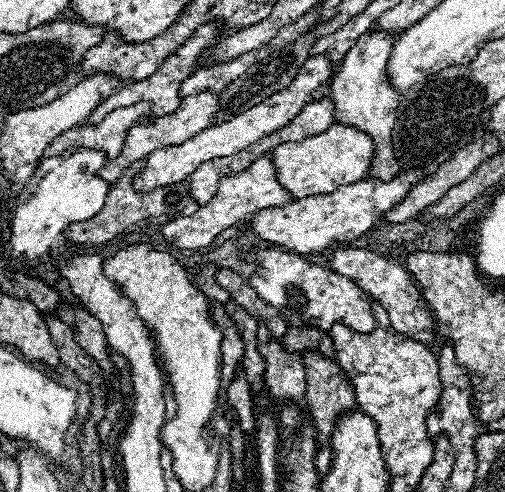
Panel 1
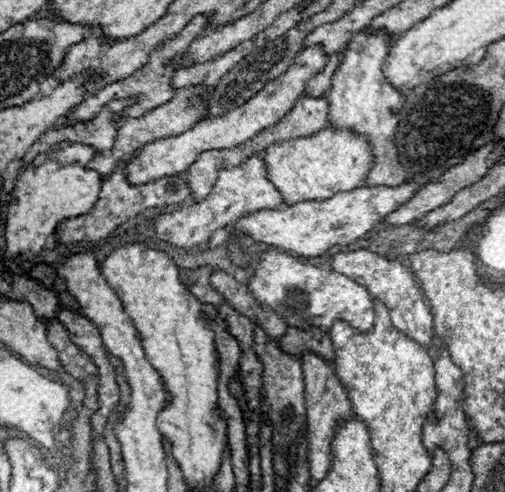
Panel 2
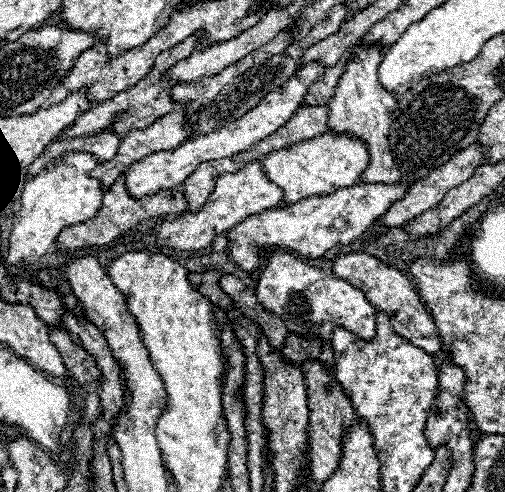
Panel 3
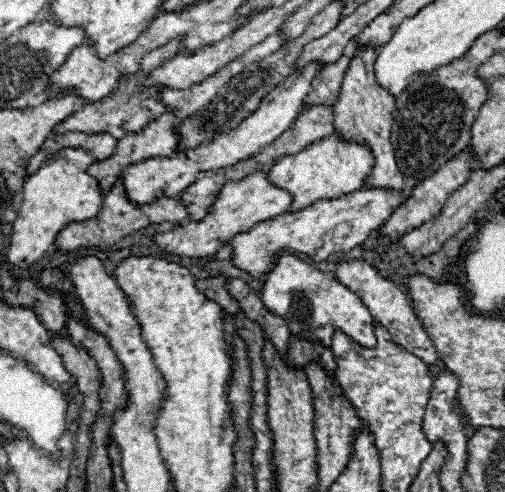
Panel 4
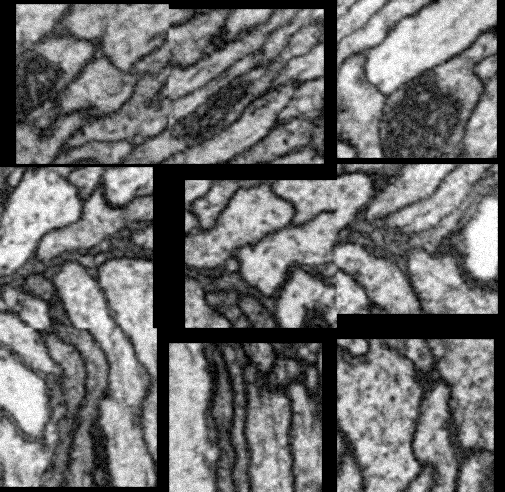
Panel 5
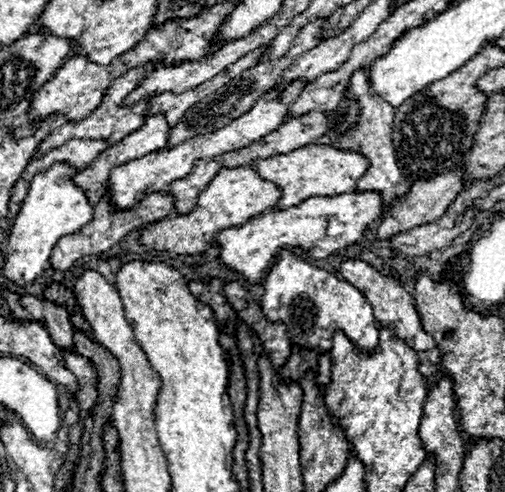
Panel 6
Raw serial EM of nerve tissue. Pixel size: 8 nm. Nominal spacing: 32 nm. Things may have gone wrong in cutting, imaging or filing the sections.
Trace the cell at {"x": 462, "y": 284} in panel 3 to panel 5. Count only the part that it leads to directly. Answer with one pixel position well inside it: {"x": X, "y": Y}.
{"x": 475, "y": 356}

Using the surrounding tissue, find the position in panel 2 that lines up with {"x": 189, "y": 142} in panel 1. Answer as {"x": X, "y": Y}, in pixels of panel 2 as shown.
{"x": 189, "y": 131}

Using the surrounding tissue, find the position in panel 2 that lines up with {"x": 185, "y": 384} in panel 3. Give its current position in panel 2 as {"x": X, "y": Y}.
{"x": 181, "y": 378}

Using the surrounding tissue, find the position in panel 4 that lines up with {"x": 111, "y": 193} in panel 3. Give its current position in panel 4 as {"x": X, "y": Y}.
{"x": 113, "y": 193}

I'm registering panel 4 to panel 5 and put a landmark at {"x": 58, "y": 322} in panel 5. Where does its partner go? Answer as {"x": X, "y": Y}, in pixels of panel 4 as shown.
{"x": 75, "y": 322}

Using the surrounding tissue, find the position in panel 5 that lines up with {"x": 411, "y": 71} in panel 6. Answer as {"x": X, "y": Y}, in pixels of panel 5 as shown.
{"x": 404, "y": 61}

